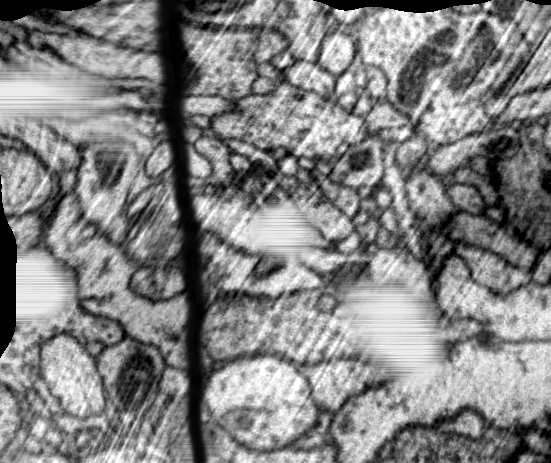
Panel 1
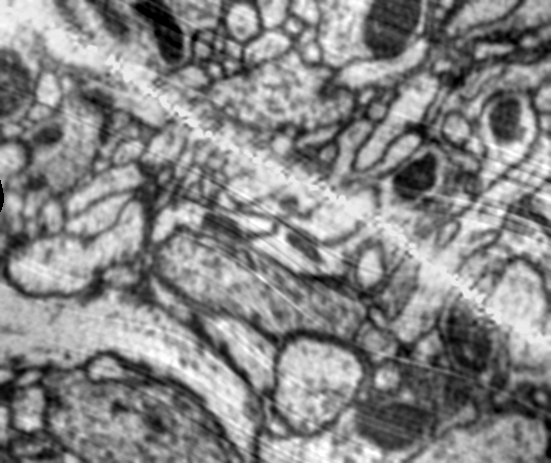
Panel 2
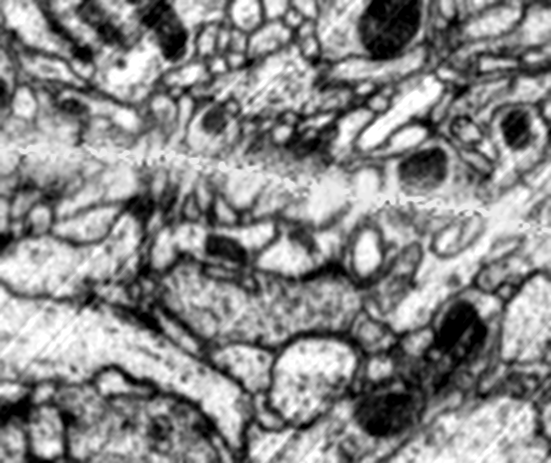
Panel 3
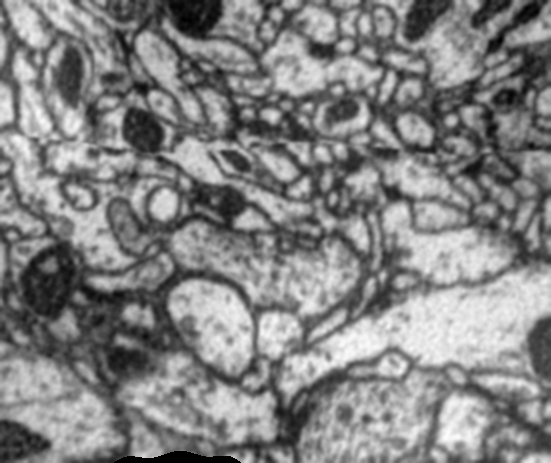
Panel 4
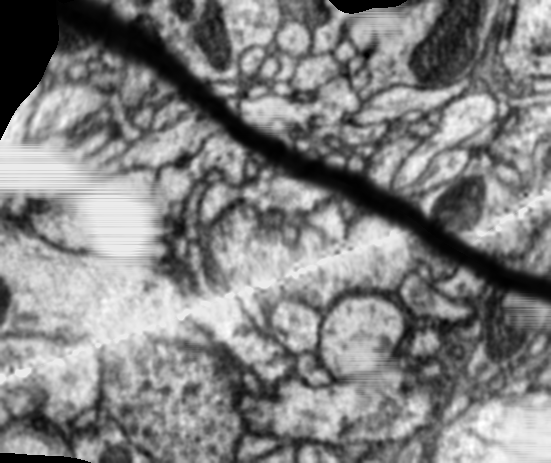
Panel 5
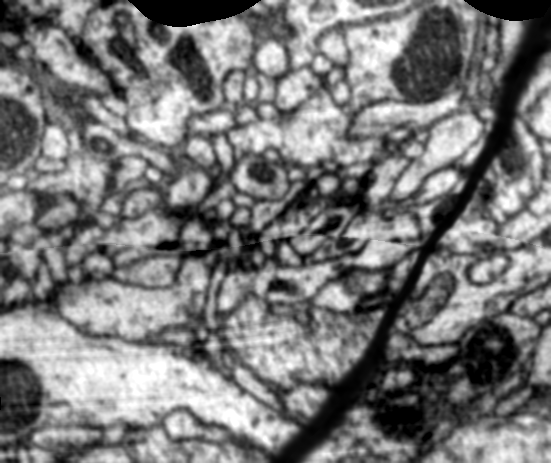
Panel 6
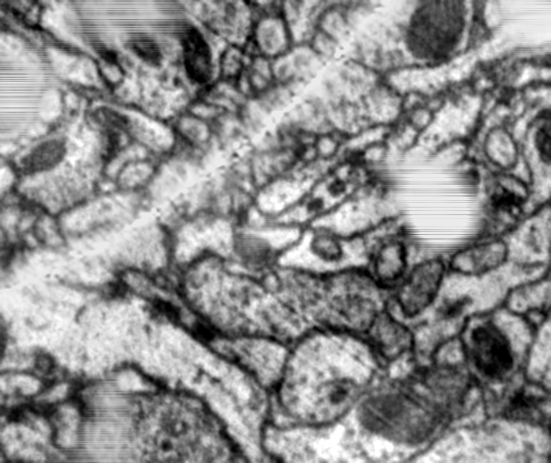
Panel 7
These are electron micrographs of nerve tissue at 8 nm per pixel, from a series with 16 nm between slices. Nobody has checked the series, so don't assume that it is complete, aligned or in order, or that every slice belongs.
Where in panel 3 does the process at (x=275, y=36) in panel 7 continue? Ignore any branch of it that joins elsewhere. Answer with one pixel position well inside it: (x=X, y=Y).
(x=246, y=10)

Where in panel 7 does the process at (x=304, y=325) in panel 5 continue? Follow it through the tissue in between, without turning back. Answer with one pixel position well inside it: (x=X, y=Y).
(x=265, y=358)

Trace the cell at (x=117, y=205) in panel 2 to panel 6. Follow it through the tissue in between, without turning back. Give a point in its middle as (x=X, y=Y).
(x=157, y=271)

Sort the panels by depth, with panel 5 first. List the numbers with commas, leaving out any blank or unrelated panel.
5, 4, 6, 3, 2, 1, 7

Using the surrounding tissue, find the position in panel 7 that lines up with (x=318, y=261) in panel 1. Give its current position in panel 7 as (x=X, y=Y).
(x=283, y=239)

